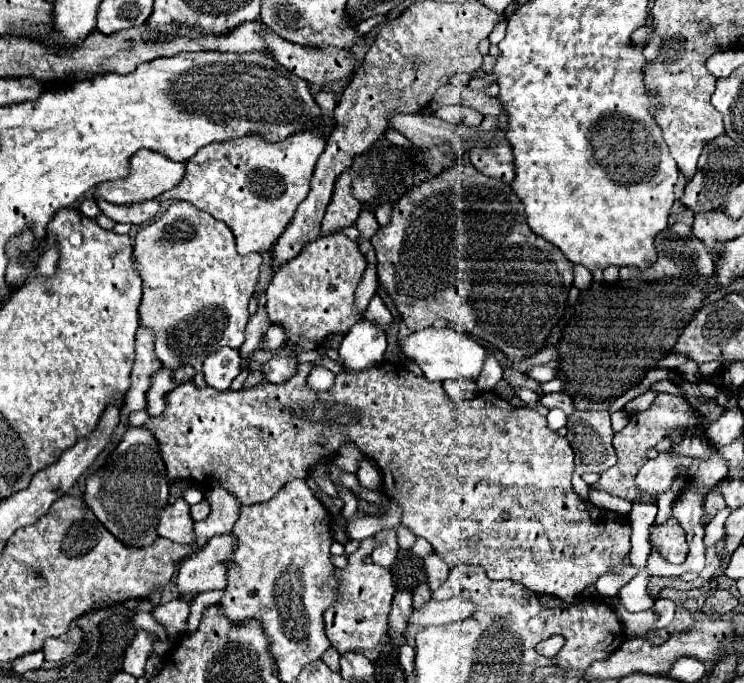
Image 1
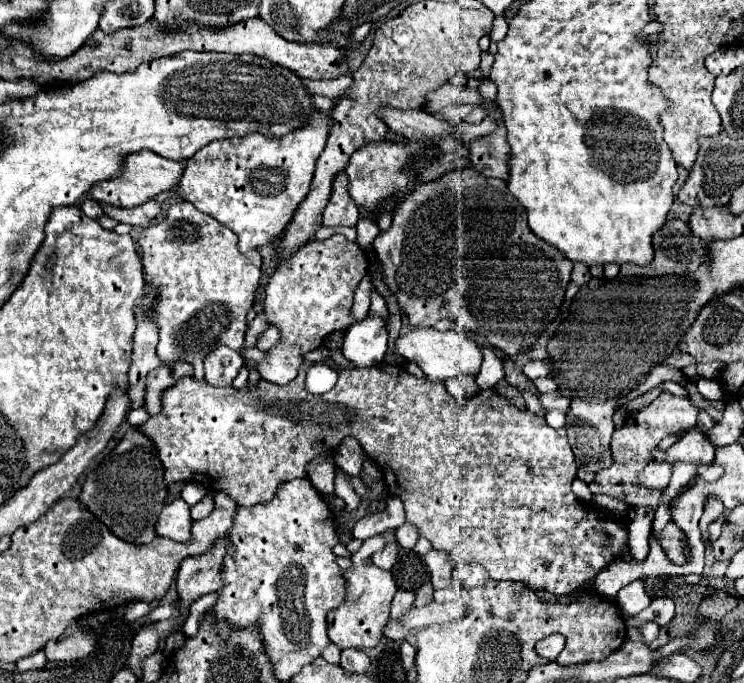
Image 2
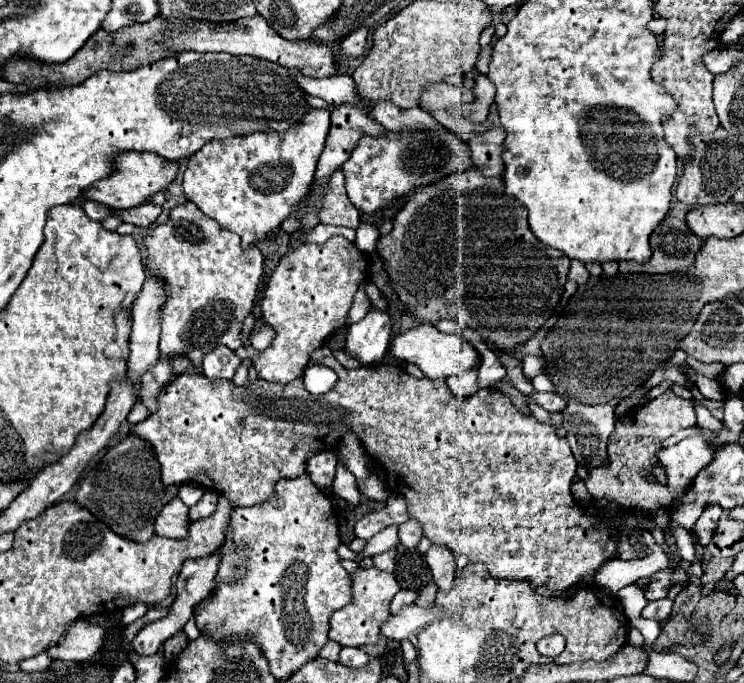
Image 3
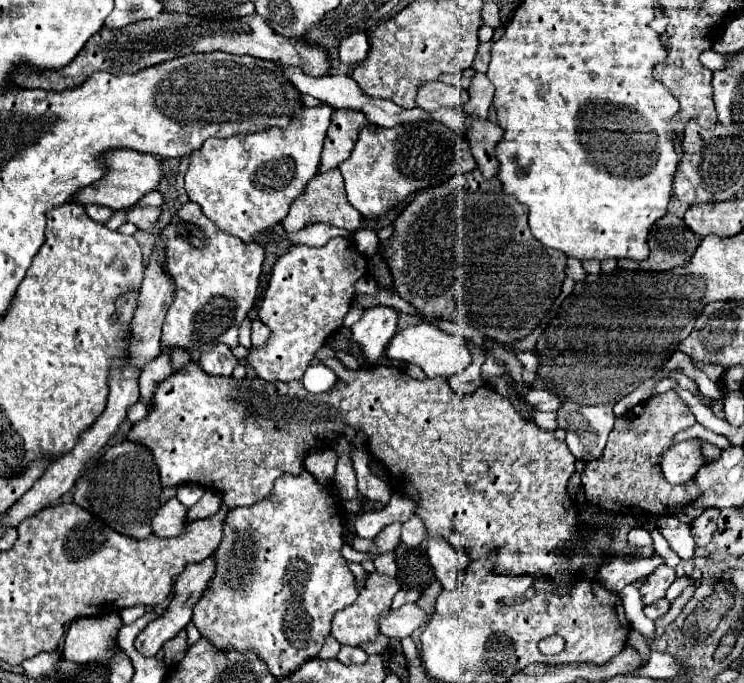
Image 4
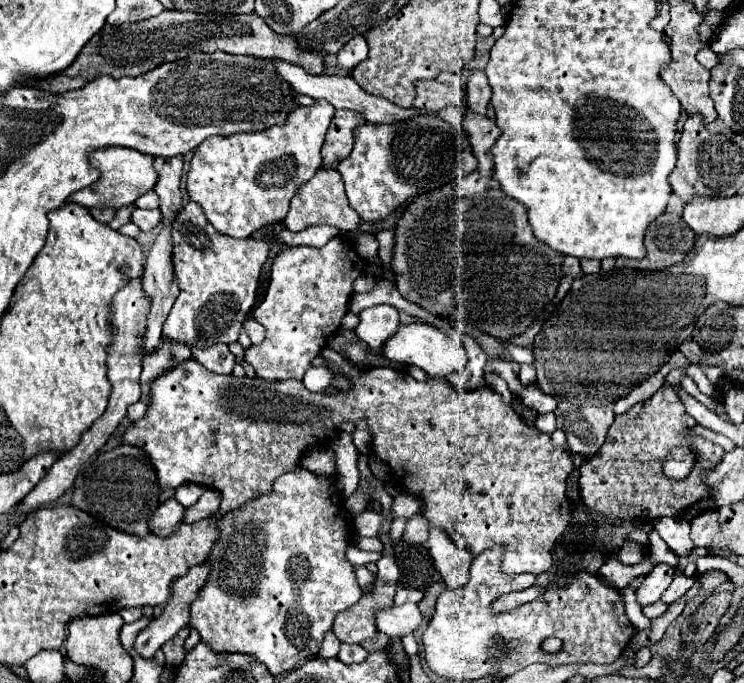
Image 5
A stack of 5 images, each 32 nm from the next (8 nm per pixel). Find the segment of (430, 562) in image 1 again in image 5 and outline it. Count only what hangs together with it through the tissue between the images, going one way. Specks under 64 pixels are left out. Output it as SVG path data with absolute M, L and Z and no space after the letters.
M434 528L430 532L428 548L448 588L460 588L468 582L470 566L474 560L468 548L460 548L458 544L454 544L452 536L442 528Z

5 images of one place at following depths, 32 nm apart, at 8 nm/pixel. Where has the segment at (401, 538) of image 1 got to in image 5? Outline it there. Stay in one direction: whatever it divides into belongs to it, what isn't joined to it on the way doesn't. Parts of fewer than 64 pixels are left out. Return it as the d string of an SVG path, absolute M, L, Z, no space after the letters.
M416 514L412 516L412 520L408 520L406 532L402 538L410 544L424 544L428 540L428 534L430 534L430 522L424 516Z

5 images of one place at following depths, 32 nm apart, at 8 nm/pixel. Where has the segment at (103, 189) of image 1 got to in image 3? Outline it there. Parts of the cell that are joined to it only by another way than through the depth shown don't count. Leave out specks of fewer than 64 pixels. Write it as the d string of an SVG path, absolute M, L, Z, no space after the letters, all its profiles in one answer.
M120 152L114 160L114 172L108 174L106 178L98 180L96 186L90 186L90 192L94 192L92 198L96 198L98 204L104 204L104 206L114 208L114 210L126 210L126 208L142 204L144 198L148 198L150 194L168 188L170 182L176 178L176 174L178 174L178 164L164 160L156 154Z

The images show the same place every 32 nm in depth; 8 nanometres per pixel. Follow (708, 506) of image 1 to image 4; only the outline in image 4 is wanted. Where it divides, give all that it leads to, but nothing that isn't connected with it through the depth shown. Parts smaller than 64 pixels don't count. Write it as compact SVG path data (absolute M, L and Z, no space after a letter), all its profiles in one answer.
M708 508L704 510L692 524L692 532L694 536L706 536L706 544L712 540L712 536L716 534L718 526L716 526L716 520L720 516L720 510L718 508Z

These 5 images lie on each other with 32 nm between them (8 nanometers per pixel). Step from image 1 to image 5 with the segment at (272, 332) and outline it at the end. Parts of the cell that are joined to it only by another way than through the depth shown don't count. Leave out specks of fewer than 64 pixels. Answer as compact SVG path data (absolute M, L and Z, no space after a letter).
M248 318L248 320L244 322L244 330L248 332L252 344L260 344L260 342L264 340L264 326L260 326L254 318Z

